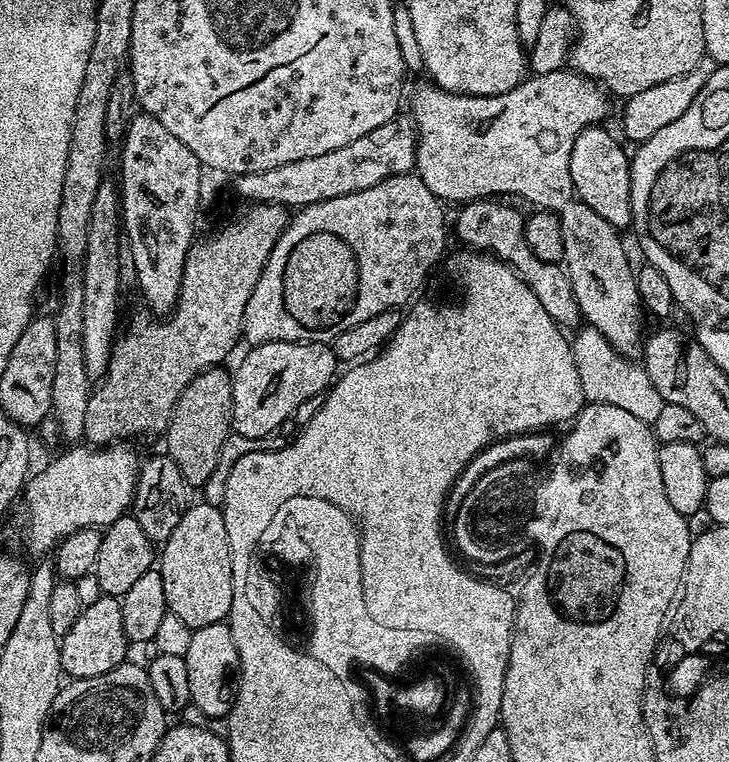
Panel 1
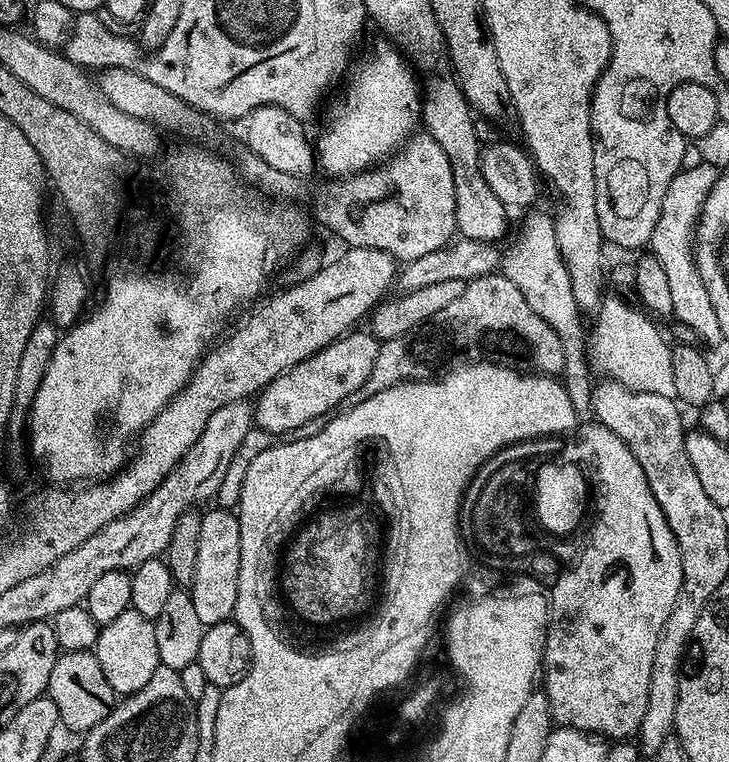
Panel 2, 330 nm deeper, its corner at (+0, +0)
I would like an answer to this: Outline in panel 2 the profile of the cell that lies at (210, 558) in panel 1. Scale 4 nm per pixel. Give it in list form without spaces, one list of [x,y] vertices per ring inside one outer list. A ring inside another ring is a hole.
[[[219,506],[213,509],[213,512],[200,516],[202,531],[198,533],[198,560],[194,562],[190,589],[194,610],[205,626],[232,619],[234,601],[238,598],[238,566],[242,546],[239,515]]]

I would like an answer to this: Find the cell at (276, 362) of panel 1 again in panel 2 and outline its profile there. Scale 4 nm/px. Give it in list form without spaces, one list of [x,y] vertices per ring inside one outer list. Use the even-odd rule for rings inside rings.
[[[360,331],[344,333],[330,346],[318,350],[310,358],[294,365],[289,372],[283,372],[270,381],[254,400],[255,427],[273,434],[292,432],[319,416],[327,417],[335,413],[341,405],[351,401],[354,390],[358,390],[358,386],[370,378],[370,370],[374,370],[374,358],[378,358],[381,346],[381,341],[371,331]]]

